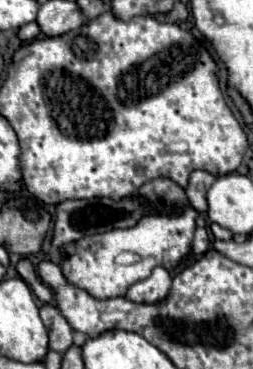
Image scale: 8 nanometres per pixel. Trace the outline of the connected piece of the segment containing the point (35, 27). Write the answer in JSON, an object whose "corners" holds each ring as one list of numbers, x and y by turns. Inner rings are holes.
{"corners":[[29,22,29,24,21,26,21,30,19,30,19,38,25,40,25,42,29,42,29,40,35,40,35,38,39,36,39,32,41,32,39,24,37,24,37,22]]}

